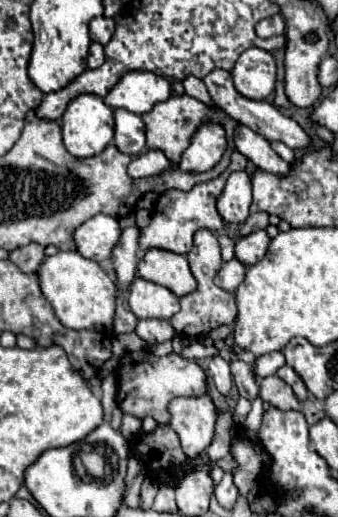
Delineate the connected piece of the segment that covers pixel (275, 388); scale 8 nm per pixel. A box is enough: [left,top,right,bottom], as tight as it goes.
[259,376,301,410]

